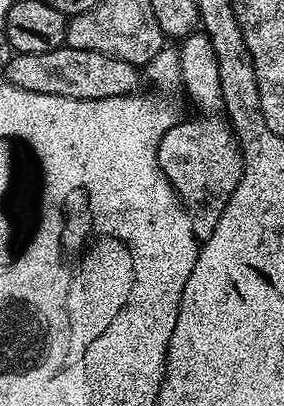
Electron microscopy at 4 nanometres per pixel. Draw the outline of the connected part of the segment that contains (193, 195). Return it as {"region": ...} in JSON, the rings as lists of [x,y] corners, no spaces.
{"region":[[[196,29],[190,35],[186,35],[178,44],[179,56],[178,82],[183,83],[191,103],[201,114],[196,119],[177,121],[161,137],[161,145],[157,145],[157,161],[161,173],[173,185],[173,189],[179,194],[183,208],[189,213],[189,221],[193,225],[193,233],[196,239],[202,241],[217,229],[217,221],[221,221],[221,213],[225,213],[225,205],[229,205],[229,197],[233,197],[233,189],[243,176],[243,149],[239,146],[239,140],[230,123],[224,118],[223,98],[221,97],[221,69],[217,69],[217,53],[213,53],[213,41],[202,29]]]}

